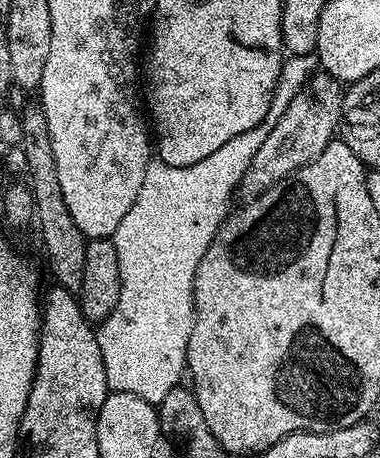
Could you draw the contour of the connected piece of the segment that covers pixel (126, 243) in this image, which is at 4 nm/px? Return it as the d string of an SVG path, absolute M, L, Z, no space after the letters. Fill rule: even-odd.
M265 121L240 136L232 136L228 144L196 164L169 166L157 160L148 164L144 184L140 184L140 192L136 192L136 204L128 208L112 239L120 260L120 301L112 308L112 316L96 330L100 356L104 356L104 376L111 391L132 392L132 396L140 396L140 400L157 404L168 396L168 392L179 389L181 382L178 381L187 373L186 353L194 323L196 268L227 217L231 209L230 197L241 187L244 172L248 172L252 156L256 156L260 144L264 144L270 128L271 123Z

